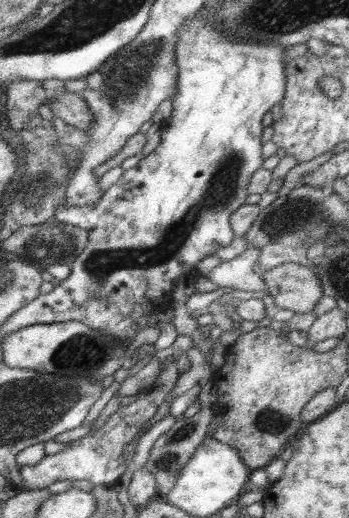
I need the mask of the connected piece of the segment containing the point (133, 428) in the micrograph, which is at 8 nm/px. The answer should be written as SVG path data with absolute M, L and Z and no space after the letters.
M141 393L128 404L118 405L108 416L106 423L76 441L72 440L63 450L50 456L44 455L34 466L20 466L21 489L44 489L57 480L88 480L93 486L114 486L126 468L126 462L122 459L126 444L130 444L136 436L140 436L140 432L147 431L148 420L158 410L154 403L148 401L148 395L149 393Z

